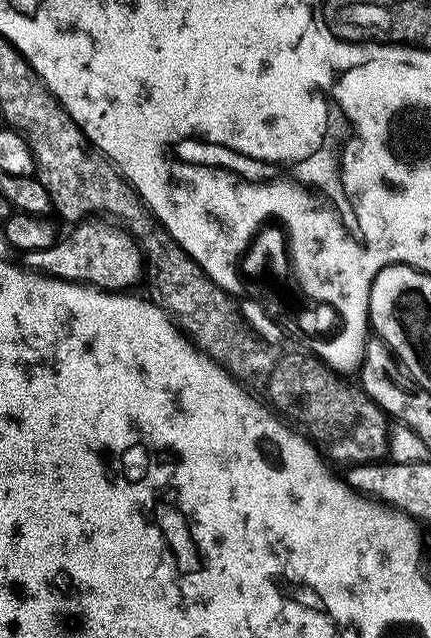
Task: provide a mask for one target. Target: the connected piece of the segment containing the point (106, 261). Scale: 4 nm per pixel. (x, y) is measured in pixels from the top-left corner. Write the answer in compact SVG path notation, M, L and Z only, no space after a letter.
M83 221L73 228L67 239L59 238L53 247L23 251L20 255L21 266L28 271L37 271L40 275L50 275L53 279L67 279L69 283L85 283L99 289L115 293L125 292L137 279L144 275L144 260L142 250L135 243L133 236L121 226L110 221Z

